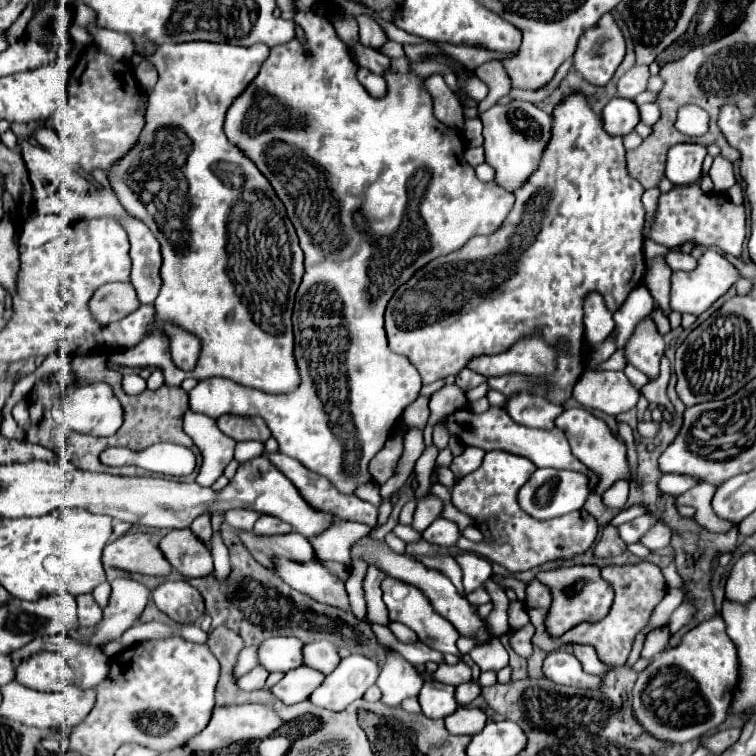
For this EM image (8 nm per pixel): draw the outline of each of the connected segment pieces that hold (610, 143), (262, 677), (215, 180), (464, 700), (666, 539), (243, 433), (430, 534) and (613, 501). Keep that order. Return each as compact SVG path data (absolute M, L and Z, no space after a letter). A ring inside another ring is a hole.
M582 92L564 96L554 108L552 118L552 136L544 148L544 156L540 158L536 172L514 192L516 204L504 224L496 232L474 236L464 248L420 268L388 302L384 318L390 350L406 356L416 366L422 384L432 384L450 374L458 374L472 356L506 352L516 340L540 328L552 346L556 346L558 340L568 340L574 348L574 354L558 354L558 370L546 378L546 382L556 384L552 392L546 392L546 398L562 404L570 398L572 386L584 370L584 356L580 354L584 336L582 300L590 292L598 292L614 312L630 290L642 282L646 270L642 254L642 184L626 170L622 138L610 136L604 130L602 118L590 110L588 98Z
M256 666L254 670L250 670L250 672L248 672L248 674L244 674L242 678L238 678L238 686L240 686L242 690L246 690L246 692L260 690L260 688L264 688L268 674L270 674L270 672L268 672L266 668Z
M188 42L164 44L158 46L154 54L146 56L160 74L158 84L150 92L146 128L142 130L136 148L110 170L108 178L122 206L134 218L148 224L162 244L162 290L154 302L158 320L174 320L180 326L186 326L202 340L202 352L196 368L184 372L170 358L168 338L156 330L136 348L110 354L108 362L130 368L160 368L168 386L180 386L184 378L202 380L222 376L268 394L286 394L298 388L300 376L292 352L294 336L290 316L294 294L304 274L304 256L294 226L286 216L286 208L272 192L268 178L224 134L224 116L232 106L232 100L236 100L236 96L240 96L240 92L256 78L268 52L270 48L266 44L242 48L232 44ZM248 190L262 190L274 204L260 204L258 194L246 194L246 198L242 198Z
M474 680L460 684L456 688L456 700L458 700L458 704L462 704L462 706L470 704L476 696L480 696L480 690L482 690L482 686L478 682L474 682Z
M654 524L654 526L644 534L644 538L640 540L640 544L646 546L650 552L656 552L656 550L662 550L662 548L666 548L666 546L670 544L670 536L672 536L672 532L670 532L668 526L664 526L664 524Z
M228 414L228 416L218 418L216 424L226 436L234 438L236 442L242 442L242 440L266 442L272 436L270 428L266 426L266 422L262 418L252 418L250 420L248 416L232 416L232 414Z
M446 518L434 520L422 532L422 540L430 542L430 544L438 544L438 546L454 546L458 538L460 538L458 526L454 522L450 522L450 520L446 520Z
M618 480L618 482L614 482L614 484L602 494L604 504L610 506L610 508L622 508L624 502L626 502L626 498L628 498L628 486L630 486L628 480Z

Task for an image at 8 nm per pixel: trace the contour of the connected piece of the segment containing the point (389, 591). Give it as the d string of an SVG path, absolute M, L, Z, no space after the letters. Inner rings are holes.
M386 578L382 582L382 592L384 592L384 604L390 610L390 620L402 622L408 628L412 628L418 634L418 640L424 642L428 648L438 650L442 654L446 654L446 652L458 654L458 648L456 648L456 640L460 638L458 630L432 608L430 600L422 594L422 590L418 590L416 586L410 586L408 582L402 582L396 578Z

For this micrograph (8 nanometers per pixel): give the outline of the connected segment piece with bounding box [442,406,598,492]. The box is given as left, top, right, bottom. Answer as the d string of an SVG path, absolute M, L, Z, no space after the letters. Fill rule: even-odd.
M490 408L484 414L474 414L470 410L458 410L454 414L450 414L448 418L442 420L442 424L446 424L446 428L450 430L452 436L460 438L464 444L468 446L478 446L484 452L490 450L504 450L504 452L512 452L512 454L520 454L528 460L532 460L538 468L562 468L562 470L576 470L576 472L584 472L588 474L590 480L590 490L596 490L598 484L598 476L588 472L588 468L584 468L584 464L570 452L570 444L564 436L564 432L560 432L560 428L552 428L552 430L538 430L538 428L528 428L528 426L520 426L516 424L502 408Z

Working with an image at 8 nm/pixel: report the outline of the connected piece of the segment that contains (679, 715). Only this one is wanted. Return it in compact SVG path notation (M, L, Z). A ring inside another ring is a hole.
M714 616L686 632L676 648L660 652L650 662L650 666L644 672L640 672L634 686L634 716L652 736L682 744L704 736L706 732L710 732L728 718L728 706L736 682L738 682L738 656L734 652L734 642L726 634L726 624L722 616Z

